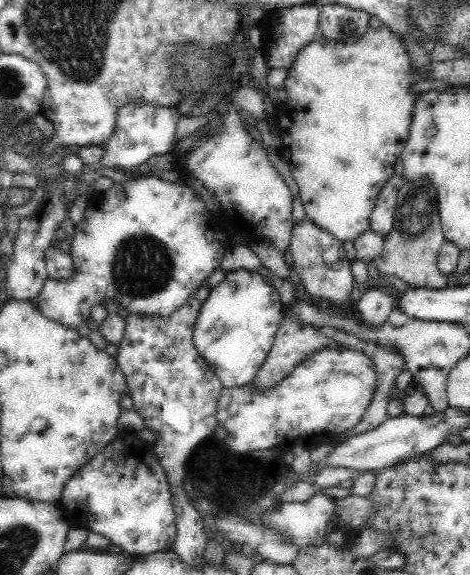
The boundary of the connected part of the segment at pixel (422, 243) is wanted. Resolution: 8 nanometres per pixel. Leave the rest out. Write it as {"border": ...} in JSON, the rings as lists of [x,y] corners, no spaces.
{"border":[[[429,180],[406,181],[396,199],[392,230],[384,239],[383,251],[373,261],[379,273],[397,275],[400,281],[405,281],[410,287],[440,290],[451,285],[451,281],[441,275],[437,267],[437,257],[444,241],[436,189],[433,189]]]}

